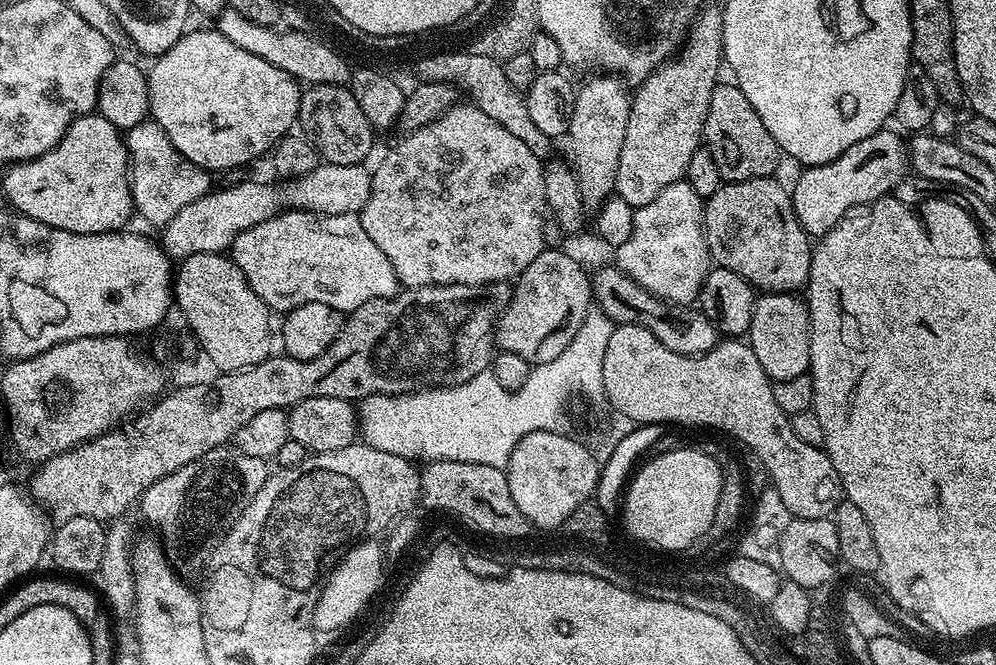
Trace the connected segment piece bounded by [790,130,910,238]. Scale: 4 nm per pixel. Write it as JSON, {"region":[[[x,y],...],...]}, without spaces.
{"region":[[[881,130],[874,133],[870,138],[862,138],[862,142],[850,146],[850,150],[846,150],[846,154],[842,154],[825,164],[805,167],[801,171],[804,173],[797,178],[796,185],[791,185],[790,195],[794,214],[809,237],[825,236],[843,216],[849,215],[853,210],[860,209],[863,204],[873,204],[876,200],[881,200],[883,196],[895,193],[897,182],[903,180],[909,171],[910,161],[905,141],[900,141],[901,133],[888,131]]]}

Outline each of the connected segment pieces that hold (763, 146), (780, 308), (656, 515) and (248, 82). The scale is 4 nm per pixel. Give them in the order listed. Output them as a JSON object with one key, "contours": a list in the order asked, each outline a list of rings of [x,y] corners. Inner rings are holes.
{"contours":[[[[734,82],[717,83],[714,94],[710,94],[710,110],[706,110],[706,122],[702,137],[703,147],[714,154],[714,163],[724,182],[742,182],[750,178],[772,176],[782,161],[780,147],[770,138],[770,130],[762,126],[758,110],[750,106],[746,94]]],[[[766,292],[757,299],[750,326],[746,333],[747,343],[752,345],[754,354],[758,357],[758,363],[762,370],[766,370],[768,379],[775,382],[786,378],[798,378],[805,375],[811,369],[810,362],[810,318],[808,317],[808,305],[799,295],[791,292]]],[[[699,447],[672,448],[647,460],[635,469],[628,484],[632,490],[628,500],[628,527],[635,537],[643,536],[665,547],[691,549],[691,544],[698,543],[711,531],[724,481],[721,461]]],[[[208,28],[201,32],[185,31],[170,50],[151,61],[152,69],[149,67],[146,72],[148,110],[151,119],[162,126],[166,138],[190,162],[209,170],[240,168],[258,159],[263,152],[271,153],[276,143],[293,131],[300,114],[302,88],[286,70],[266,62],[266,58],[258,58],[258,54],[241,50],[230,38]]]]}

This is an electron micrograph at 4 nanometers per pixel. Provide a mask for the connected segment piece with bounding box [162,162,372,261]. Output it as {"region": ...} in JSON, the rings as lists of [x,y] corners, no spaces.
{"region":[[[322,162],[310,174],[281,183],[281,188],[276,184],[263,184],[260,180],[244,180],[229,188],[217,187],[190,202],[190,206],[178,210],[178,214],[163,225],[162,247],[169,257],[177,261],[194,254],[224,254],[231,249],[234,238],[238,238],[242,230],[250,230],[250,226],[266,222],[285,210],[318,212],[321,216],[359,214],[366,206],[372,189],[372,172],[366,169],[364,164],[338,166]]]}

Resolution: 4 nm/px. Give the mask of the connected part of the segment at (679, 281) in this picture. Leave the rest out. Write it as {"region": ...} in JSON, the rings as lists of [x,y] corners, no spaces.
{"region":[[[687,179],[674,182],[670,186],[666,186],[666,190],[662,190],[662,194],[658,194],[658,198],[654,198],[654,202],[646,202],[646,206],[636,209],[634,214],[634,230],[630,230],[630,238],[626,238],[626,242],[622,242],[622,246],[615,249],[614,260],[615,267],[620,268],[627,276],[632,278],[634,282],[638,282],[638,286],[642,286],[652,296],[656,296],[660,300],[667,300],[669,304],[679,304],[688,306],[693,303],[700,295],[700,288],[704,285],[704,280],[708,277],[710,271],[710,257],[708,254],[708,243],[704,237],[704,206],[705,197],[694,194],[694,186],[688,184]]]}

